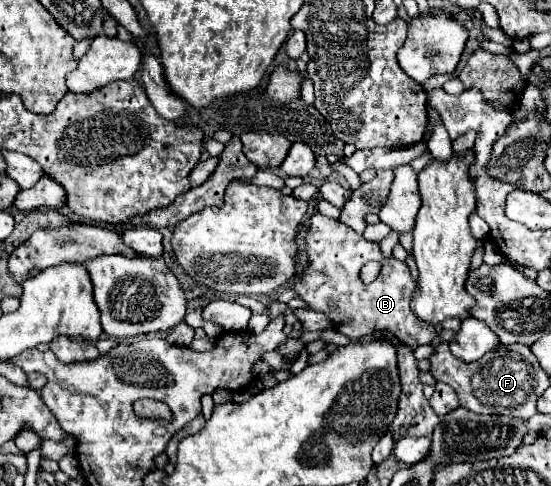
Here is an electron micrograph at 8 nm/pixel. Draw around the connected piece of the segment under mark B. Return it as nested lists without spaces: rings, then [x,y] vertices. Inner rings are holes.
[[[321,213],[311,217],[305,241],[311,265],[305,269],[293,289],[313,311],[325,313],[339,333],[347,335],[349,339],[361,339],[373,331],[391,331],[413,349],[433,341],[435,327],[421,325],[421,321],[411,313],[411,297],[415,295],[417,281],[411,277],[407,263],[385,259],[377,243],[365,241],[363,235],[355,233],[351,227],[323,217]],[[369,261],[381,261],[383,267],[371,285],[363,285],[359,271]]]

